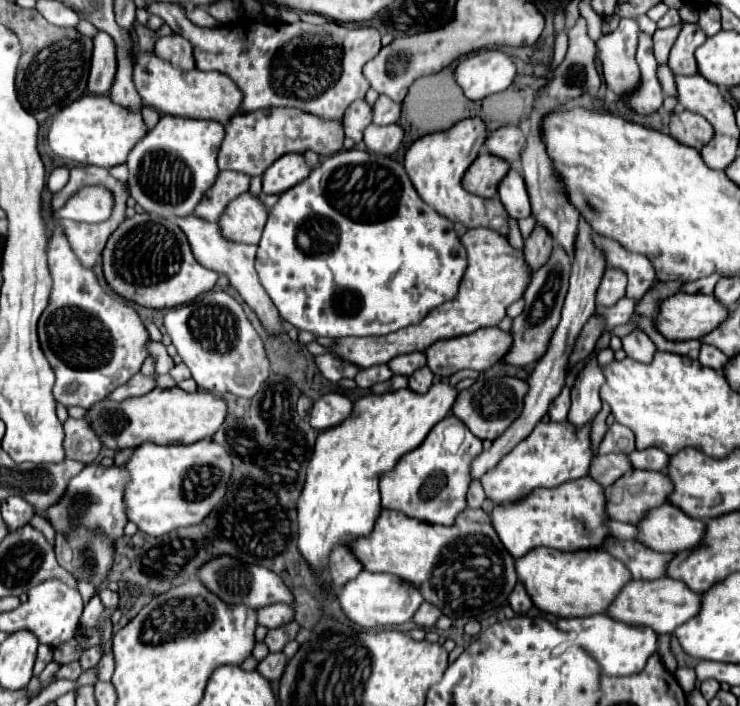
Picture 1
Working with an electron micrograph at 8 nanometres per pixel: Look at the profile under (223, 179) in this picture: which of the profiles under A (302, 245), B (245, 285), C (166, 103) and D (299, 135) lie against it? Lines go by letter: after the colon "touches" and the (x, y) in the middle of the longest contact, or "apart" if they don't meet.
A: apart
B: touches (205, 218)
C: apart
D: touches (237, 171)

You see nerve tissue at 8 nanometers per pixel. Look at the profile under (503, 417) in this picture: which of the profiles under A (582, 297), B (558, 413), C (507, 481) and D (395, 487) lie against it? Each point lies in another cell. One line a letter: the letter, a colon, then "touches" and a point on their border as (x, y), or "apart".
A: touches (518, 414)
B: apart
C: apart
D: touches (466, 426)

